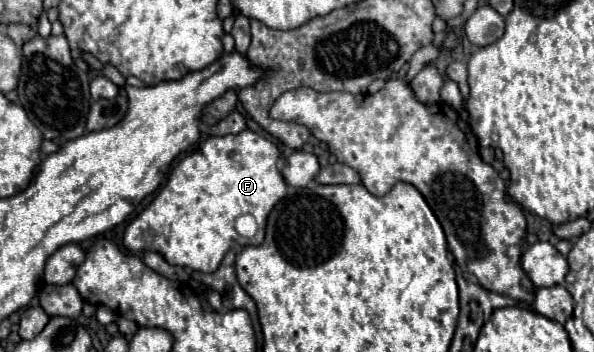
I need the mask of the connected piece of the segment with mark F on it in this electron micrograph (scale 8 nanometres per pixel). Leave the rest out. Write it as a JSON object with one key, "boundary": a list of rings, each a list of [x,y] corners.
{"boundary":[[[250,129],[240,131],[240,135],[208,137],[204,143],[200,143],[200,147],[194,153],[186,155],[172,169],[168,183],[160,189],[160,193],[154,197],[154,201],[134,221],[128,223],[128,227],[124,231],[124,247],[132,253],[160,251],[160,255],[164,255],[164,259],[168,259],[168,263],[180,265],[180,267],[190,267],[194,271],[202,271],[202,273],[216,271],[220,261],[224,259],[224,255],[232,249],[232,245],[246,243],[234,229],[234,221],[238,215],[244,215],[244,213],[254,215],[254,219],[258,223],[258,237],[256,237],[256,241],[250,239],[250,243],[258,245],[262,241],[260,237],[264,237],[268,213],[286,195],[286,183],[284,183],[280,171],[276,169],[278,157],[280,157],[280,153],[278,153],[276,145]]]}

